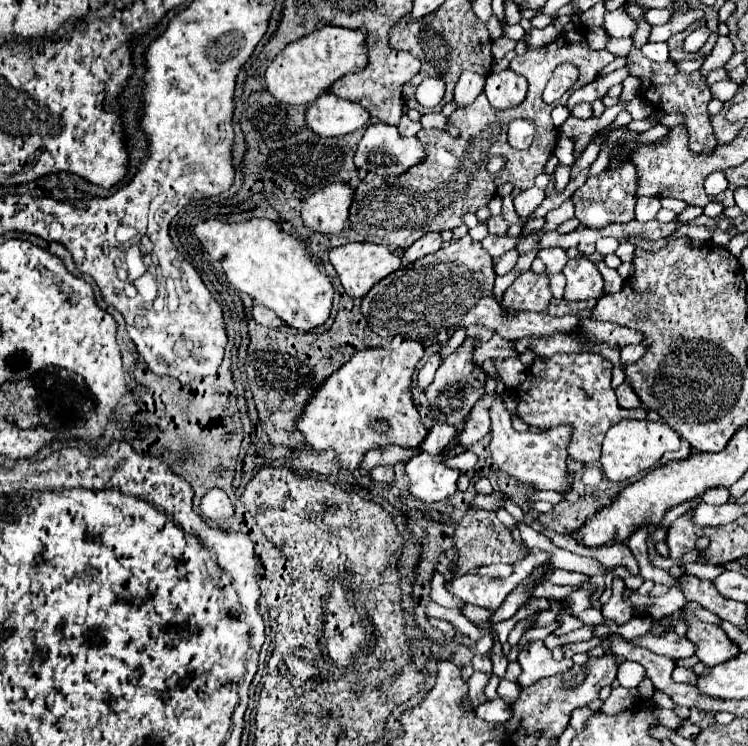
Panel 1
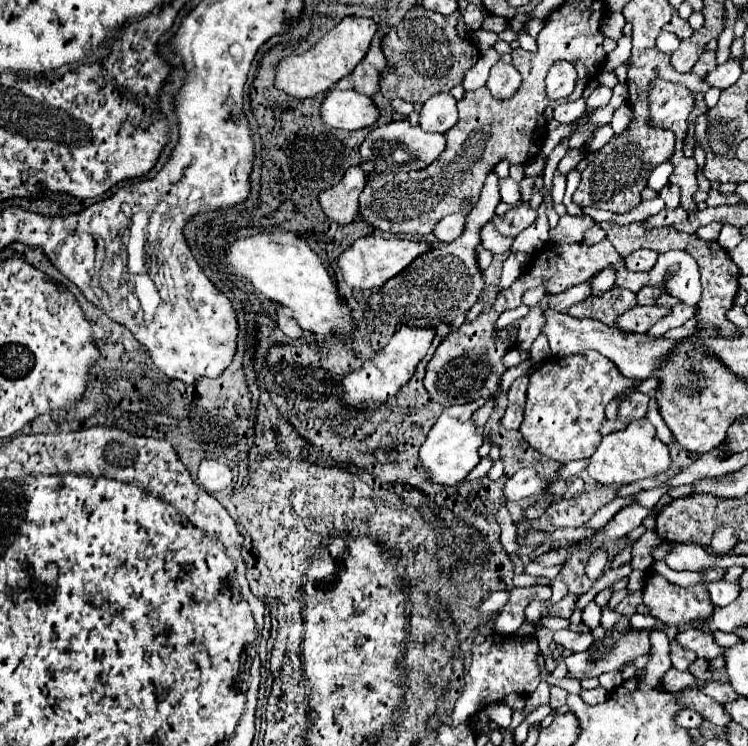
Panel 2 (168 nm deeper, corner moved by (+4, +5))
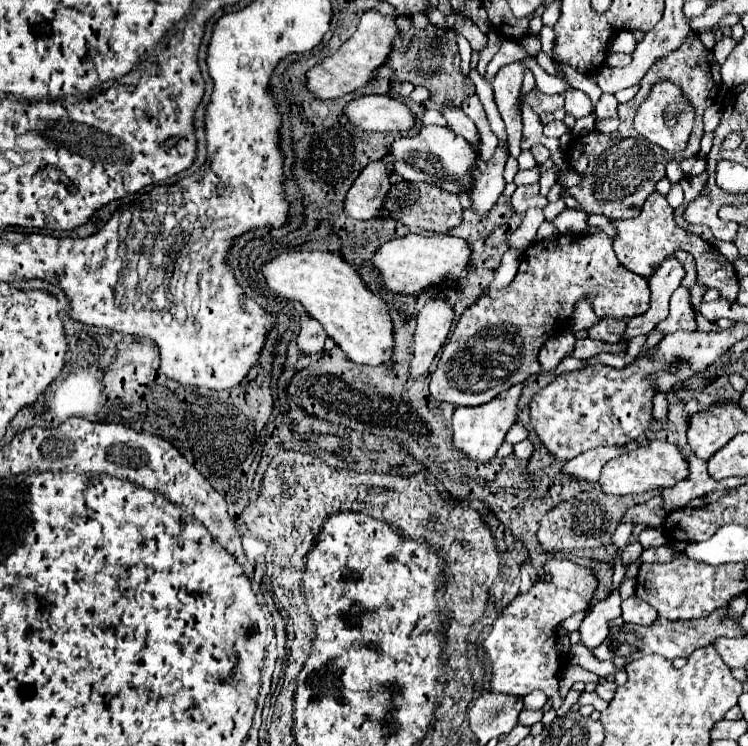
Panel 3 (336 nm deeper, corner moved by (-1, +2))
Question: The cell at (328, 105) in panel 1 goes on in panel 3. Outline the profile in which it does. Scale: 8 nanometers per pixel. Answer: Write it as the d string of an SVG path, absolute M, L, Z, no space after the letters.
M361 96L345 108L347 118L369 132L407 132L415 124L415 114L391 96Z

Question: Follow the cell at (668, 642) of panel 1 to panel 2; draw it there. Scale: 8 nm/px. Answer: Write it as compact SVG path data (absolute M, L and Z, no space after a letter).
M688 629L688 631L682 631L674 637L674 641L684 647L684 649L690 649L694 651L698 657L704 657L704 659L714 659L718 655L722 655L722 647L716 645L712 633L706 633L706 631L698 631L698 629Z

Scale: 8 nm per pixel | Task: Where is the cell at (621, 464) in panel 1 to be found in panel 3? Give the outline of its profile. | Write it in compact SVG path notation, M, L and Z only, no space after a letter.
M653 440L649 446L641 446L637 450L631 450L627 454L621 454L613 460L609 460L599 478L599 486L607 496L625 496L625 494L643 494L649 490L661 490L661 488L673 488L677 482L685 480L689 476L689 466L679 452L675 444Z

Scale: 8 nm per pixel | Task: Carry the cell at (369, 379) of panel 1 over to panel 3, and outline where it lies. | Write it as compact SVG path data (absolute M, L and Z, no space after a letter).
M429 300L417 316L417 330L413 338L413 362L411 376L421 376L431 366L435 354L447 340L453 324L453 308L447 300Z

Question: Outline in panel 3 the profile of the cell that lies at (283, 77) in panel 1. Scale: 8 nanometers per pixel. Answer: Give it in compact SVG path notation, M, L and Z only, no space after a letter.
M369 10L363 14L357 32L329 58L307 72L307 86L309 90L321 98L339 98L349 92L361 90L369 84L373 74L387 62L389 52L393 50L393 40L399 36L399 28L395 24L395 14L381 14L377 10Z

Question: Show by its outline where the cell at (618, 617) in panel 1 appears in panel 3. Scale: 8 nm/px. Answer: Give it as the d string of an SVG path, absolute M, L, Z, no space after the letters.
M631 596L631 598L623 600L621 616L624 622L651 626L651 622L657 620L657 610L653 606L649 606L647 602L643 602L641 598Z

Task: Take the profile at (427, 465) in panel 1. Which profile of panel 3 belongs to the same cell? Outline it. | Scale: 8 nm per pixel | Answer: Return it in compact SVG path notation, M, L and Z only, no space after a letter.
M515 384L503 394L499 394L495 400L483 404L483 406L471 406L471 408L455 408L453 412L453 444L463 450L469 458L477 458L481 462L491 460L499 446L505 440L507 430L517 422L517 404L523 394L525 384Z

